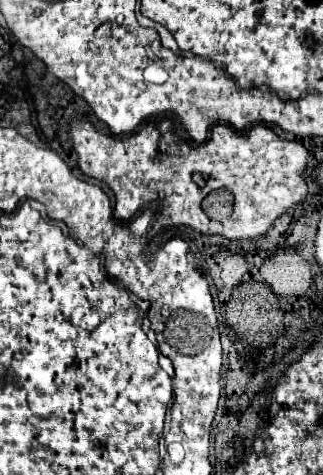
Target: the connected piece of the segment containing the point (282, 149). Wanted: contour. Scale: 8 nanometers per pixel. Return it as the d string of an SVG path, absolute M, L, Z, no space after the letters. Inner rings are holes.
M75 119L71 123L71 139L79 155L81 171L93 179L109 183L109 189L113 189L113 213L119 221L129 221L141 207L163 201L163 211L156 215L158 224L154 224L161 225L161 228L189 225L201 234L225 235L233 241L243 240L243 237L257 239L277 217L283 215L285 209L301 203L307 195L307 183L305 177L301 177L307 165L307 149L297 141L279 139L263 125L255 125L243 133L227 127L229 125L215 125L213 135L205 143L193 145L173 135L169 119L149 123L135 135L119 141L95 131L87 119ZM193 173L203 175L206 182L202 188L192 180ZM227 215L231 215L230 218L226 222L218 221L217 227L216 221L211 220L223 219Z

